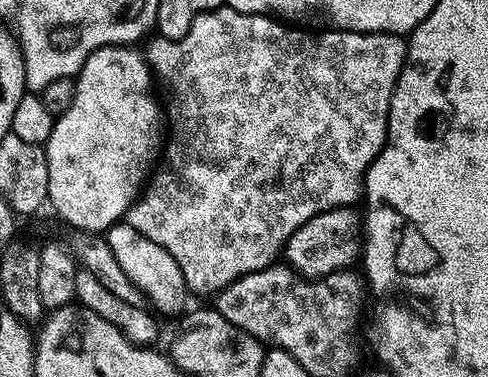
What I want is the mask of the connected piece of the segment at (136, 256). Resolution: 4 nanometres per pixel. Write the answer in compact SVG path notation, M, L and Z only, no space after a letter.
M126 222L112 225L106 233L106 239L110 250L114 250L114 258L118 258L122 270L126 270L126 278L134 282L145 301L157 313L165 312L168 316L179 317L185 311L184 299L189 299L190 293L182 278L182 270L178 262L174 262L174 258L170 258L170 254L166 254L162 246L158 246L158 242L150 242L150 238L138 234L138 230L134 230Z

